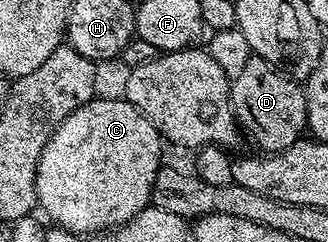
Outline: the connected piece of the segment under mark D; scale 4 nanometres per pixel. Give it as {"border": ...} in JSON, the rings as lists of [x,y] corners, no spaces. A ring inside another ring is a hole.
{"border":[[[256,55],[247,59],[243,71],[232,78],[229,101],[233,104],[238,122],[247,130],[248,140],[250,137],[261,148],[258,150],[262,154],[284,154],[285,149],[292,147],[306,132],[307,103],[304,88],[267,59]]]}

